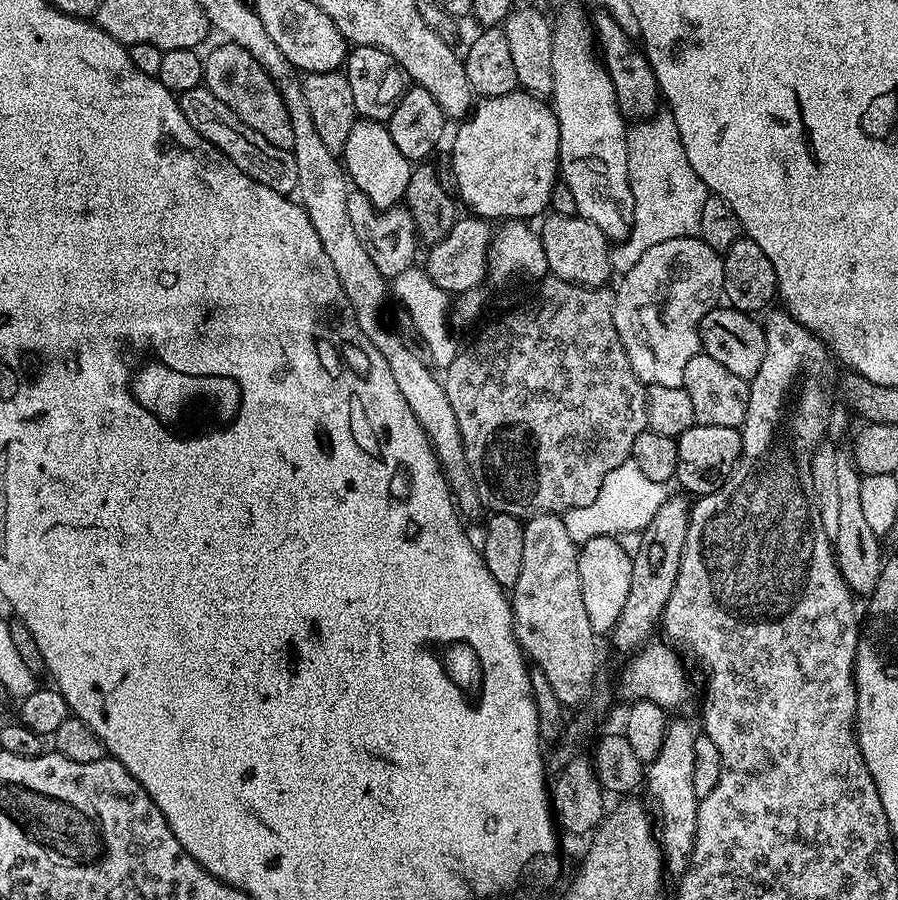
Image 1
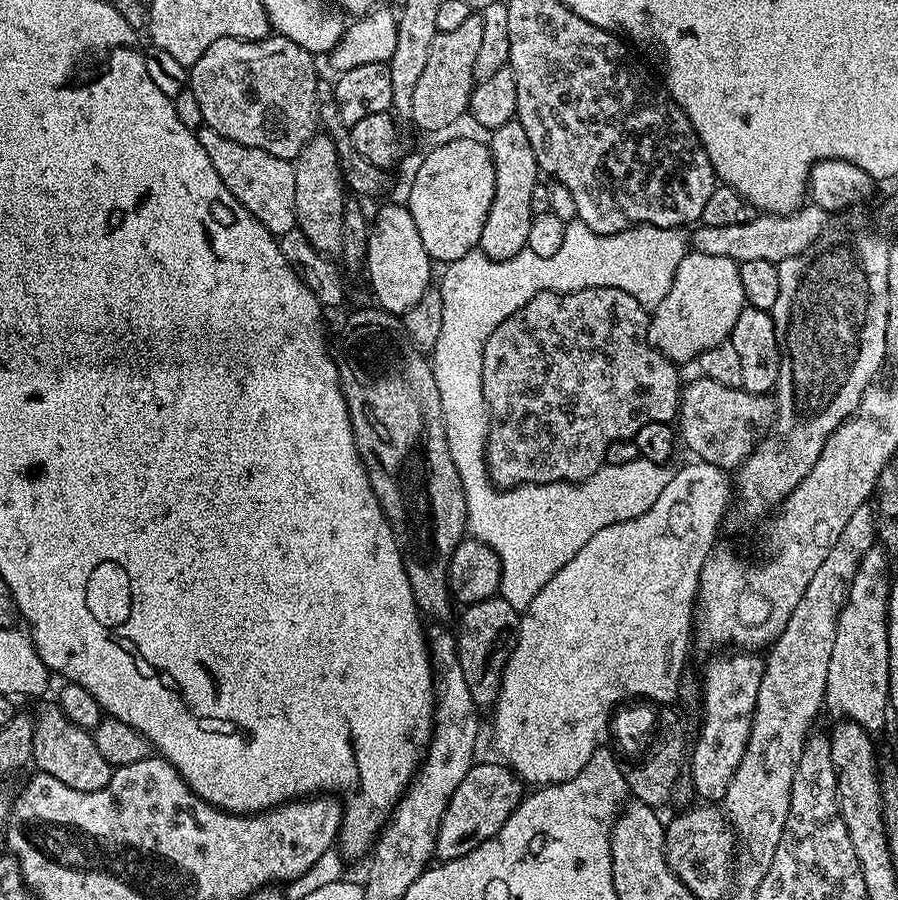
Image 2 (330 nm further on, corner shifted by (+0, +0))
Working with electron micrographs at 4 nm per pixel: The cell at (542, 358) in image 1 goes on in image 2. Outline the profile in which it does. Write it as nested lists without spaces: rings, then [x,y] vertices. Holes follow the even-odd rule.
[[[587,288],[577,292],[539,292],[526,306],[522,306],[490,338],[482,354],[482,394],[488,403],[488,445],[486,446],[486,462],[492,483],[497,488],[516,488],[519,484],[578,484],[590,478],[606,463],[606,450],[619,440],[631,440],[642,430],[642,426],[650,426],[650,422],[672,424],[680,410],[680,394],[682,379],[677,365],[665,358],[648,340],[649,309],[641,304],[626,290],[613,288]]]

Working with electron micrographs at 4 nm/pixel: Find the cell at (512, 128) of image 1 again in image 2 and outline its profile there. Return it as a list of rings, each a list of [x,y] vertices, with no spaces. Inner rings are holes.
[[[464,138],[430,148],[416,168],[406,206],[433,261],[451,262],[473,251],[482,238],[482,226],[486,226],[486,214],[494,200],[492,149],[483,139]]]

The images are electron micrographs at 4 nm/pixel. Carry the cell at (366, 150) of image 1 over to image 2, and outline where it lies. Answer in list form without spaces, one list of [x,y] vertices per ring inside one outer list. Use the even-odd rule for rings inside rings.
[[[403,203],[384,204],[373,215],[368,229],[368,253],[364,259],[368,284],[376,295],[375,303],[395,316],[403,317],[404,313],[422,298],[422,294],[430,291],[428,284],[432,280],[434,261],[429,256],[426,246],[422,246],[422,238],[418,234],[418,226],[414,226],[414,218]]]

